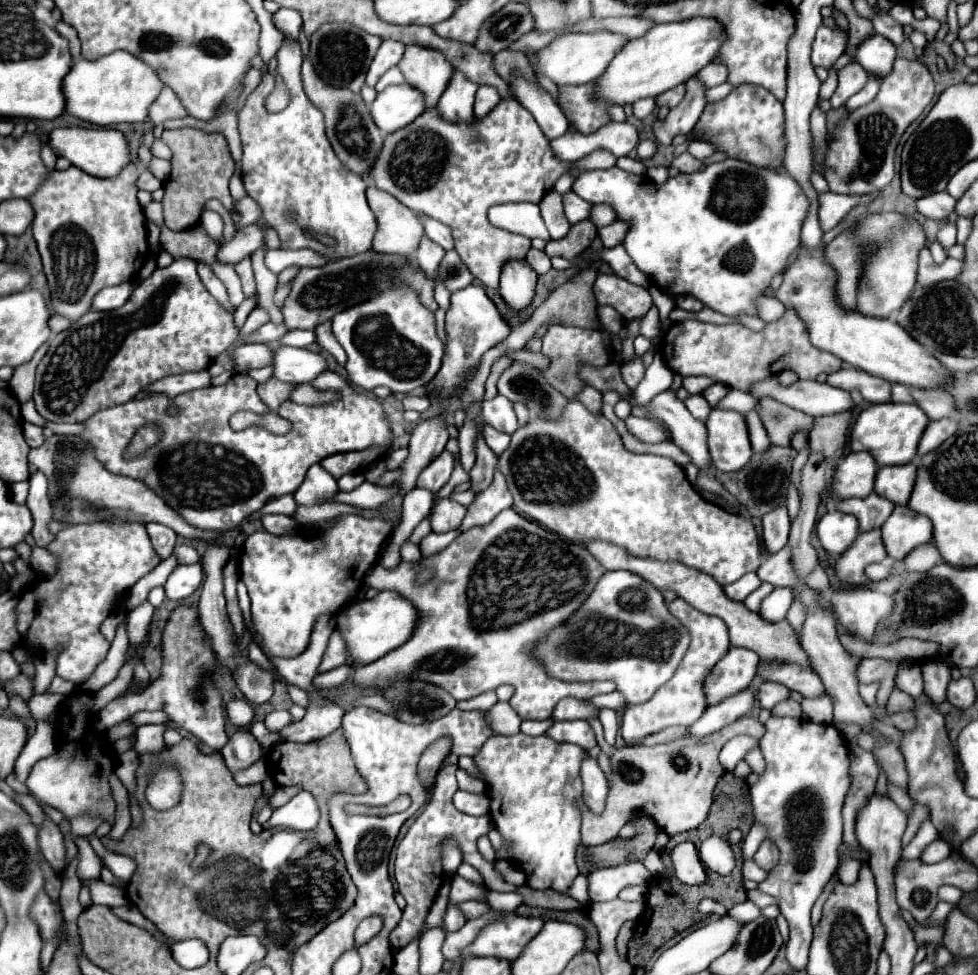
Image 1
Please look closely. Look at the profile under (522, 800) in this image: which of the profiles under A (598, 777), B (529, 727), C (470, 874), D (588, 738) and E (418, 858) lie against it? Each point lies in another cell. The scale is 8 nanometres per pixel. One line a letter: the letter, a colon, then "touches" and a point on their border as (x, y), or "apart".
A: touches (579, 774)
B: touches (531, 735)
C: apart
D: touches (566, 742)
E: touches (491, 819)

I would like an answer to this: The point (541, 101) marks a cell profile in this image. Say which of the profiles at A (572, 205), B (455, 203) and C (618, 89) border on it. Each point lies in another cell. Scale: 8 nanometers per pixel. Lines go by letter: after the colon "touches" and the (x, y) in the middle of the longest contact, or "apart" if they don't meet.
A: apart
B: touches (534, 119)
C: apart

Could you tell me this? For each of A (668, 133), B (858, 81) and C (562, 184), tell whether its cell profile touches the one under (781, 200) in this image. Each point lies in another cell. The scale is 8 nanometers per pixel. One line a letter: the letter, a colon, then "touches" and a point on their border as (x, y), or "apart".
A: apart
B: apart
C: touches (574, 181)

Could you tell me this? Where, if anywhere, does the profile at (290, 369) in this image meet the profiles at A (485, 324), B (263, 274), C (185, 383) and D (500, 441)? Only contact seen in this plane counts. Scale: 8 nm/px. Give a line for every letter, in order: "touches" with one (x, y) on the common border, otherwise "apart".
A: apart
B: apart
C: apart
D: apart

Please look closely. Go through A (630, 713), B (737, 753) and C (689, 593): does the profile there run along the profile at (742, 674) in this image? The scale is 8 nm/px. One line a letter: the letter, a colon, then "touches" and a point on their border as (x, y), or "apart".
A: touches (709, 673)
B: apart
C: touches (749, 649)

